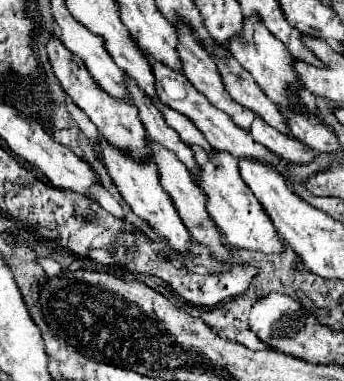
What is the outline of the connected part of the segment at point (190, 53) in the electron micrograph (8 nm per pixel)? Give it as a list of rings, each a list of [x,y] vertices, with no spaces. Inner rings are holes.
[[[176,31],[180,35],[180,63],[184,63],[184,77],[208,97],[208,101],[232,117],[232,121],[242,127],[244,131],[250,129],[254,113],[242,105],[238,105],[224,89],[222,77],[218,75],[216,63],[210,55],[188,35],[188,31]]]

